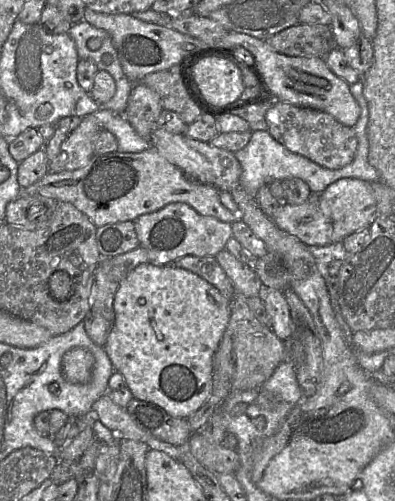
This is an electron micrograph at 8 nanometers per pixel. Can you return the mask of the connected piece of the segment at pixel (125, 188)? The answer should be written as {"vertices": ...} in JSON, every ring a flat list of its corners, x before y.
{"vertices":[[152,146,137,153,115,151,94,154,81,168,59,173,48,172,40,180,21,190,23,195,42,195,71,203,97,227,134,221,143,214,157,211,174,202,186,203,201,215,232,223,238,216,221,203,219,192,215,186,185,175]]}

